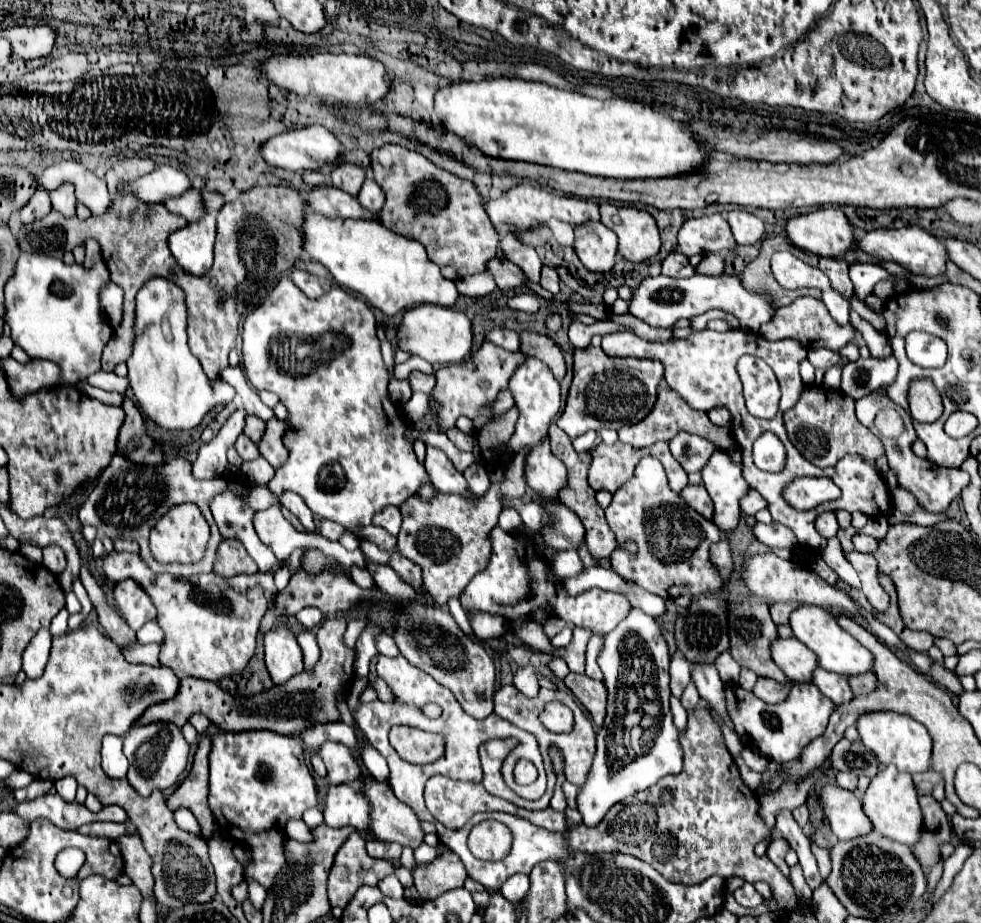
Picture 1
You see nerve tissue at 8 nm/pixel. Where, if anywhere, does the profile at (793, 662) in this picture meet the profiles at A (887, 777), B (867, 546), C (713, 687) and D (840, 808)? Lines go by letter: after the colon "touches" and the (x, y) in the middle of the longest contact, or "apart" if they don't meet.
A: apart
B: apart
C: apart
D: apart

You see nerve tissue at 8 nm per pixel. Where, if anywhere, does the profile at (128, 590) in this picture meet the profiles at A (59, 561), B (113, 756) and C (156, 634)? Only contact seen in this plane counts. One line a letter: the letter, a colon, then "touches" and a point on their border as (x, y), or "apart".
A: apart
B: apart
C: touches (145, 623)

